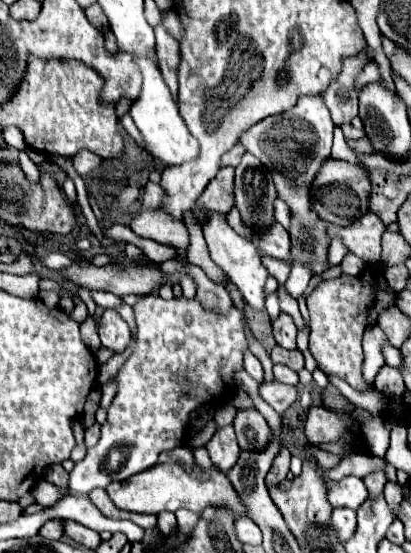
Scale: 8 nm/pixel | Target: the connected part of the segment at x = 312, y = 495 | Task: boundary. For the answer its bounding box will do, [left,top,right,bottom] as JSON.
[269,461,331,537]

